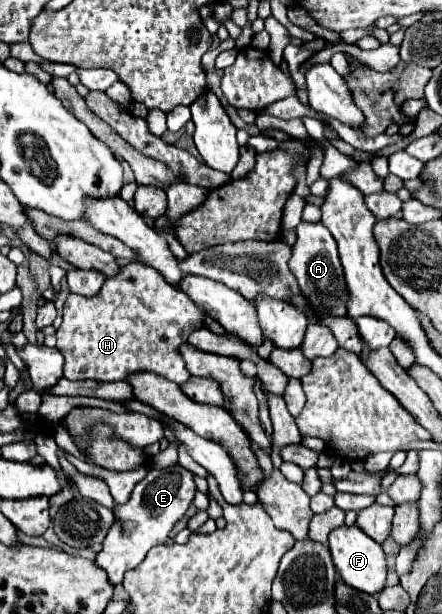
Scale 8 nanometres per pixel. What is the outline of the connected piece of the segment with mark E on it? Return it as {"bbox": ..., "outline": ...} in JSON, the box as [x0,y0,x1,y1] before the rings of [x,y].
{"bbox":[94,464,196,584],"outline":[[[176,464],[166,470],[150,468],[146,478],[134,486],[130,500],[124,504],[114,504],[114,522],[102,542],[102,550],[96,554],[94,560],[98,568],[106,570],[112,584],[120,584],[124,574],[136,568],[146,558],[150,548],[166,544],[170,530],[186,514],[194,492],[196,484],[192,480],[192,472]]]}

